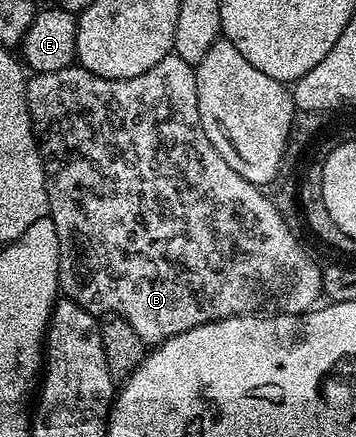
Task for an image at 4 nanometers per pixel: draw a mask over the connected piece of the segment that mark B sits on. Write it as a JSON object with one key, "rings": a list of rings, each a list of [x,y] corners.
{"rings":[[[178,55],[165,56],[152,66],[152,70],[136,78],[100,78],[81,66],[69,66],[52,73],[39,72],[27,79],[26,101],[34,127],[34,139],[42,152],[42,163],[46,165],[46,189],[50,203],[48,216],[54,221],[60,238],[58,286],[65,299],[76,302],[96,318],[106,318],[111,314],[124,318],[128,326],[132,326],[132,330],[136,330],[142,341],[150,346],[157,346],[176,334],[184,334],[208,322],[258,313],[296,316],[311,311],[319,303],[323,295],[322,268],[314,265],[313,258],[302,249],[301,242],[294,237],[293,230],[278,213],[277,206],[262,193],[265,191],[259,185],[240,178],[240,174],[236,174],[236,170],[220,158],[216,146],[212,146],[208,134],[204,134],[202,129],[194,68]]]}

